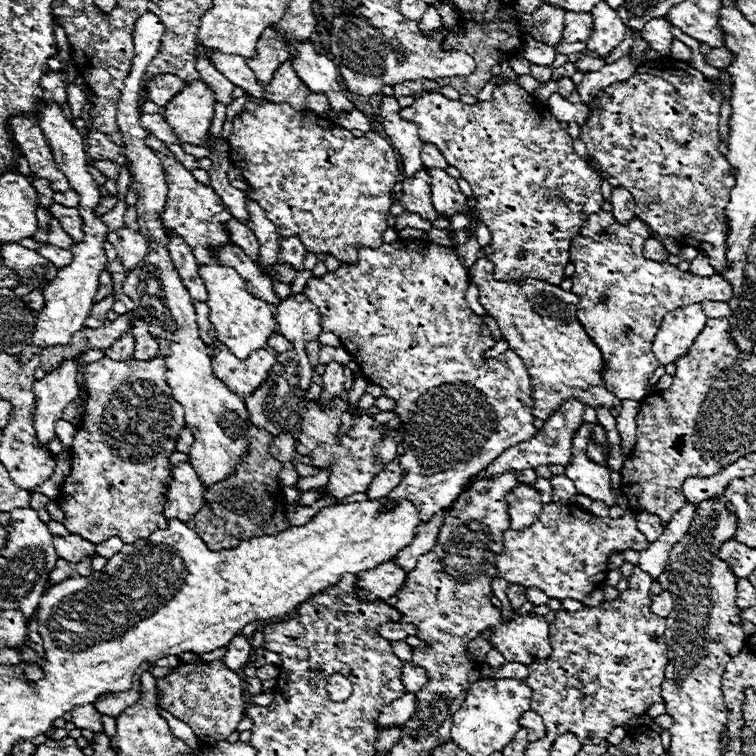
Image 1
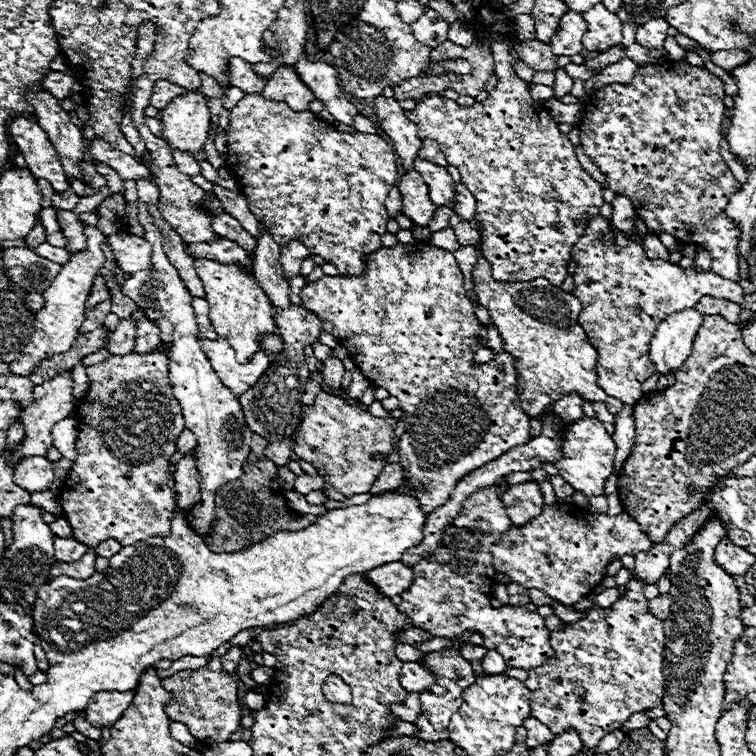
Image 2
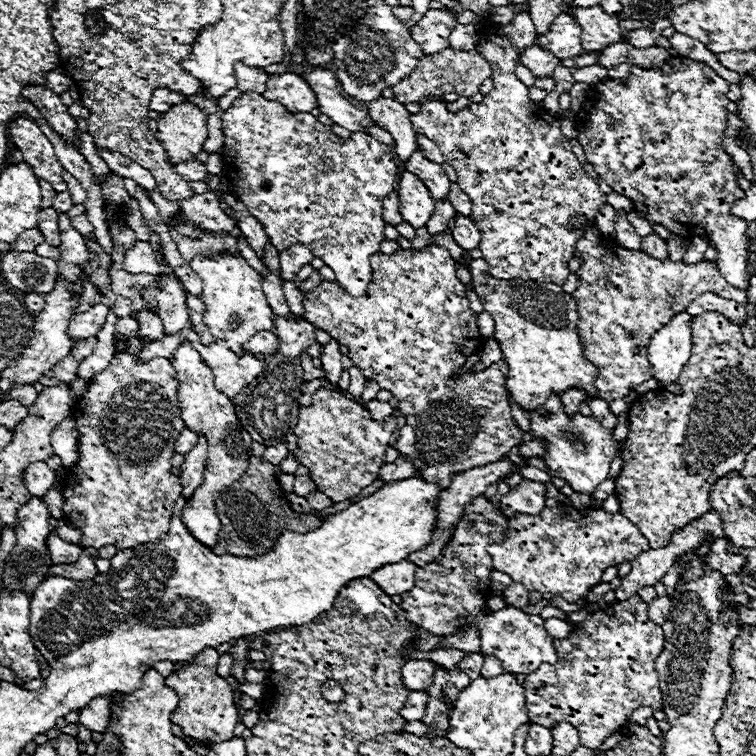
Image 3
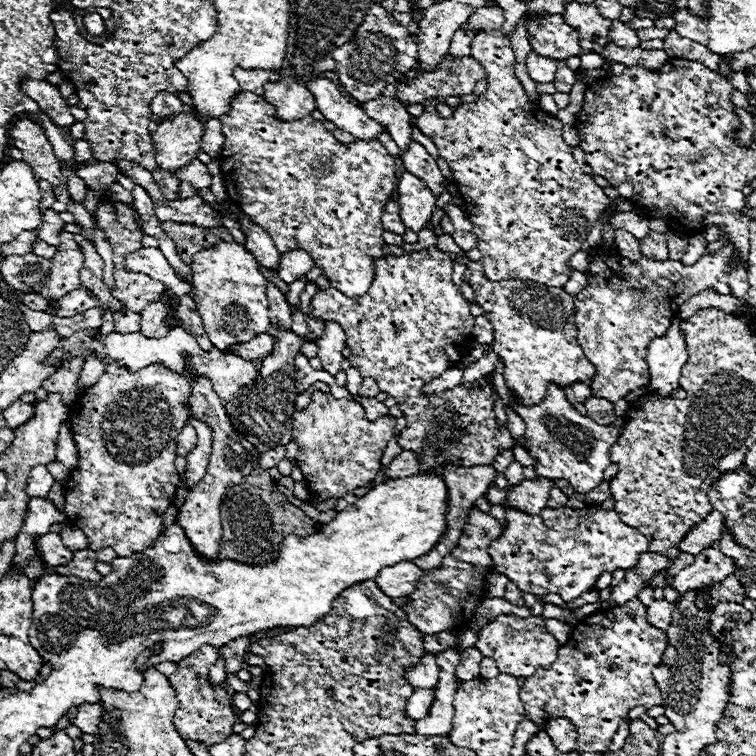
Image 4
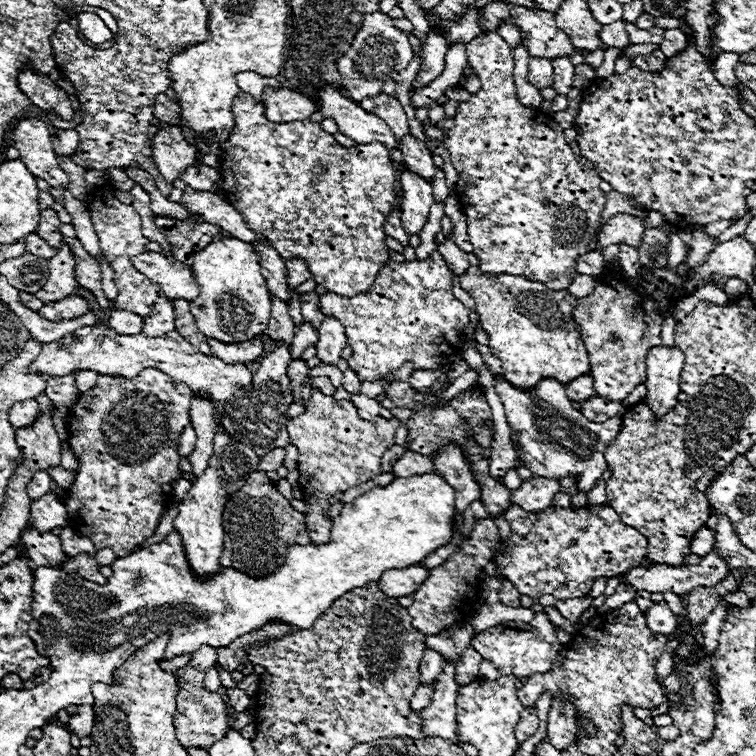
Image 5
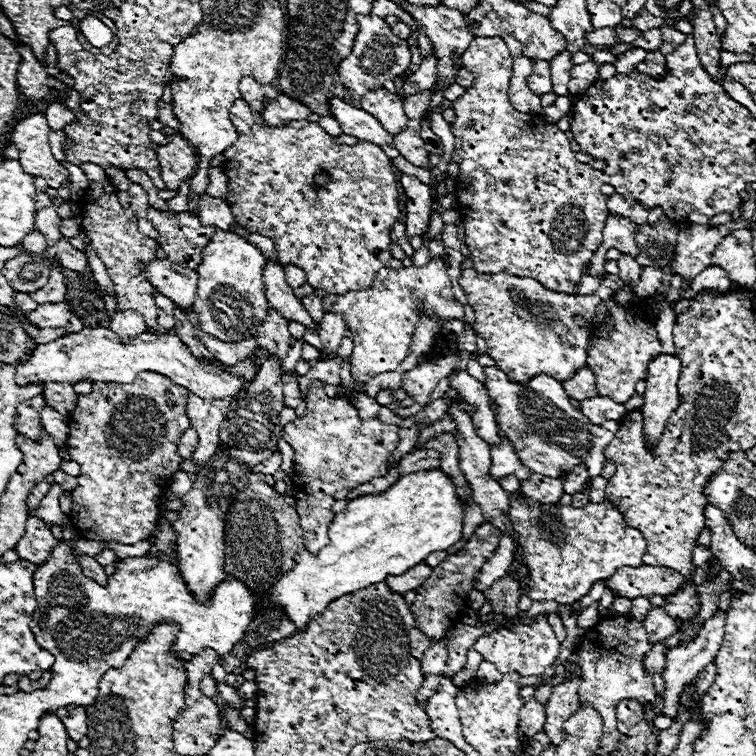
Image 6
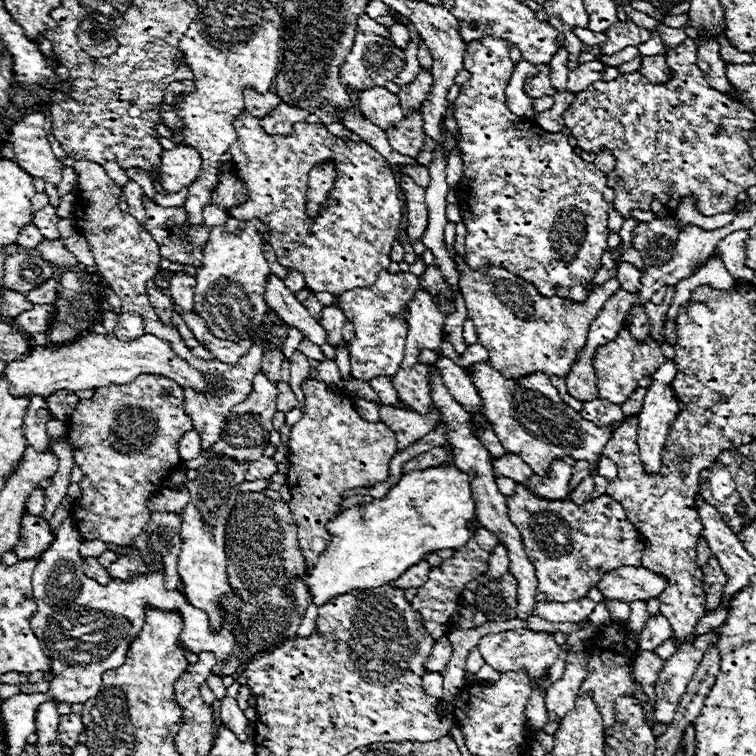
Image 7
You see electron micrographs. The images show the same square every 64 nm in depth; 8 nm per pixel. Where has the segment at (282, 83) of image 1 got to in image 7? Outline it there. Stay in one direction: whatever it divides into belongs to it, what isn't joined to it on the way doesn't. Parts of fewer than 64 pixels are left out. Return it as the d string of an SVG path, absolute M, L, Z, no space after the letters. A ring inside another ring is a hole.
M284 102L278 104L276 112L264 116L264 120L260 120L260 126L264 128L266 134L274 136L274 134L282 134L282 136L288 136L292 134L292 128L296 122L304 122L304 118L308 116L308 112L300 110L300 108L292 108Z

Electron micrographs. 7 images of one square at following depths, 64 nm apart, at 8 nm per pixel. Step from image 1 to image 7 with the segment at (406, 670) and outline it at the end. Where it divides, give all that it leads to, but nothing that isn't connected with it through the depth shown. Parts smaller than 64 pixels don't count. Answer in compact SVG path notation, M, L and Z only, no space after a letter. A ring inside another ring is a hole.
M442 636L436 640L434 648L432 648L432 656L428 658L428 664L426 664L426 670L432 670L432 672L440 672L446 668L446 664L450 662L452 658L452 644L448 640L448 636Z

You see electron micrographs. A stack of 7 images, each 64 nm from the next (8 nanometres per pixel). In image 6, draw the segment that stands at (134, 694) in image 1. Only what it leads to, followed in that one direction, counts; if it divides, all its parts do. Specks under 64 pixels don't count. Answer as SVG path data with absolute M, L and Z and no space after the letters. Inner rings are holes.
M76 708L72 710L68 716L62 718L62 724L66 728L66 734L70 740L78 742L82 736L88 734L88 726L86 726L86 712L84 708Z

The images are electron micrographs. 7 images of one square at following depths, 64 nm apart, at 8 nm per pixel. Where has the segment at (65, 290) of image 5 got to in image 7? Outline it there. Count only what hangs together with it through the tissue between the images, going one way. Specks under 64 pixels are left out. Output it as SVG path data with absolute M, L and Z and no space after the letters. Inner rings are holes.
M48 280L40 288L34 288L24 296L32 304L52 304L52 300L56 300L56 280Z

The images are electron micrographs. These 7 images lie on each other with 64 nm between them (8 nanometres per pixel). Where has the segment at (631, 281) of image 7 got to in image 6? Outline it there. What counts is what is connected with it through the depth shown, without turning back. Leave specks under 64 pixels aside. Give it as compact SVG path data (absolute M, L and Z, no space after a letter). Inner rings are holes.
M622 254L620 256L620 260L618 260L618 268L620 268L620 280L624 282L624 286L628 286L628 288L632 288L638 280L640 280L640 272L642 272L642 266L634 260L634 258L630 258L628 254Z

